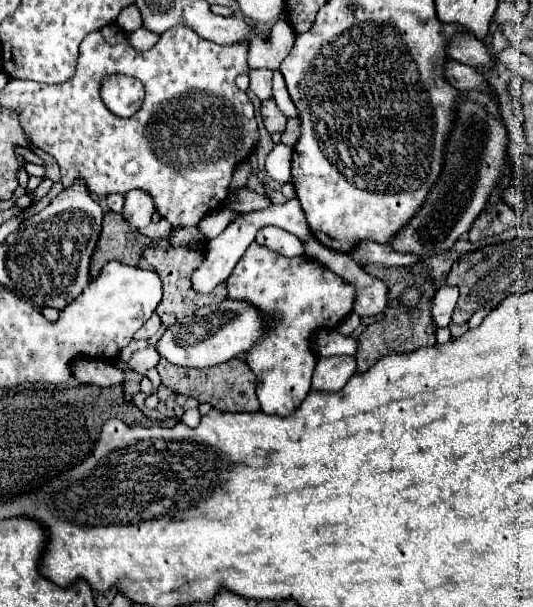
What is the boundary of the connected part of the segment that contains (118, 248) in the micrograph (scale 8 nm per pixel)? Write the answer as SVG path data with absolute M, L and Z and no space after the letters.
M108 211L104 215L102 235L100 235L100 241L96 245L96 251L94 251L92 263L90 263L92 279L96 279L102 271L102 267L112 259L116 259L120 263L126 263L126 265L138 265L138 261L142 259L142 251L150 245L158 245L158 247L164 247L164 249L170 247L168 239L154 243L148 237L144 237L142 233L134 231L122 219L122 215Z

